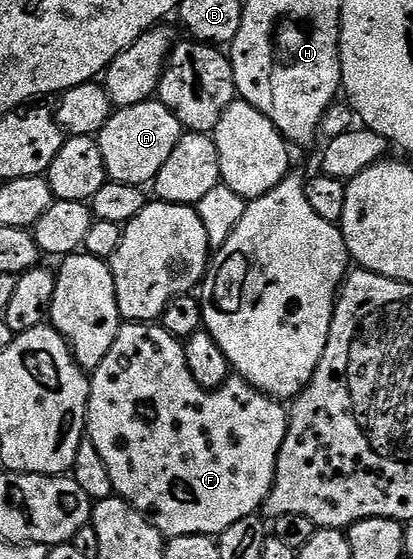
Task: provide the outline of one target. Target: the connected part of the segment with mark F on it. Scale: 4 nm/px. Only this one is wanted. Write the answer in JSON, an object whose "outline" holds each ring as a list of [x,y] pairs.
{"outline":[[[153,321],[122,322],[119,333],[115,337],[115,345],[111,345],[111,353],[103,357],[103,361],[92,372],[89,380],[89,414],[87,416],[87,438],[99,449],[99,457],[103,457],[103,465],[107,465],[107,473],[111,473],[111,485],[120,498],[125,499],[135,509],[148,515],[161,530],[161,534],[174,539],[184,535],[211,535],[219,537],[235,521],[248,515],[258,514],[264,508],[265,498],[271,493],[275,481],[275,469],[279,449],[283,445],[283,437],[287,437],[289,428],[289,412],[282,400],[256,391],[247,380],[231,377],[222,387],[214,391],[203,389],[195,377],[191,377],[191,369],[187,369],[187,357],[182,340],[171,337],[167,329],[163,329]]]}

